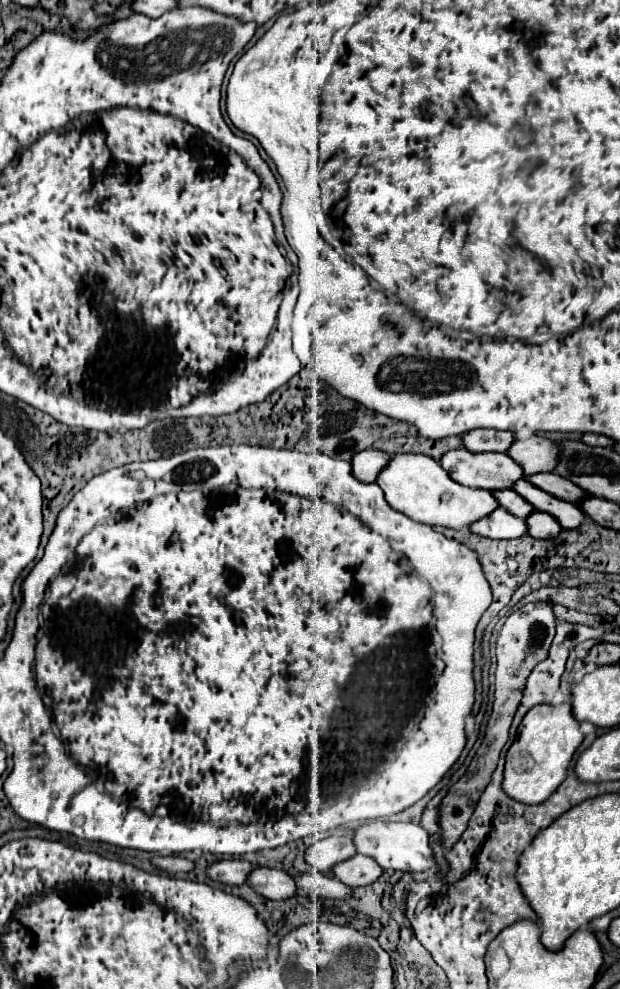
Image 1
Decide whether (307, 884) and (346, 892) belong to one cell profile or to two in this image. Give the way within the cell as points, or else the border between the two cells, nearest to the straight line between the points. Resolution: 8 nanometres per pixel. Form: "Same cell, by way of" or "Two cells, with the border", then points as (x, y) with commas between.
Same cell, by way of (327, 884)

